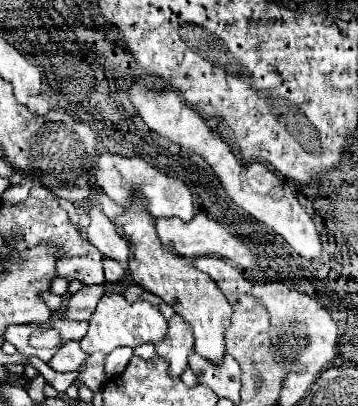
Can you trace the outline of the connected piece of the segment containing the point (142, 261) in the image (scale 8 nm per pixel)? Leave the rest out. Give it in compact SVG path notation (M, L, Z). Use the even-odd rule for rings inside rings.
M133 199L131 207L115 219L119 233L131 245L129 271L137 285L145 287L153 295L159 295L167 305L175 309L177 315L181 315L191 325L195 335L195 353L209 359L211 363L219 363L225 357L225 329L229 327L231 315L229 301L225 301L223 291L213 283L213 279L197 271L189 261L179 257L177 253L163 249L155 231L155 219L149 217L145 207L147 205L143 199Z

